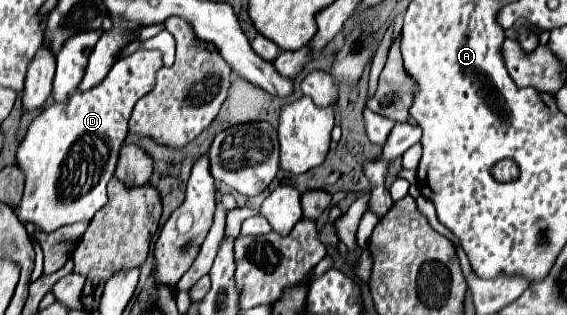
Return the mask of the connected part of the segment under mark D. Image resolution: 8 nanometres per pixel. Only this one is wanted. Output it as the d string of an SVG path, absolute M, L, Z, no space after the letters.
M136 51L124 59L118 59L112 69L108 71L106 79L92 87L90 91L76 91L70 97L70 103L66 107L60 107L58 103L46 107L28 127L18 153L16 161L26 177L24 197L18 207L18 219L22 223L34 223L40 231L52 233L58 227L72 225L78 221L90 221L94 213L106 205L106 185L114 175L116 161L118 161L118 149L126 137L126 125L132 113L132 107L140 97L144 97L154 87L154 73L162 67L162 57L158 51Z

